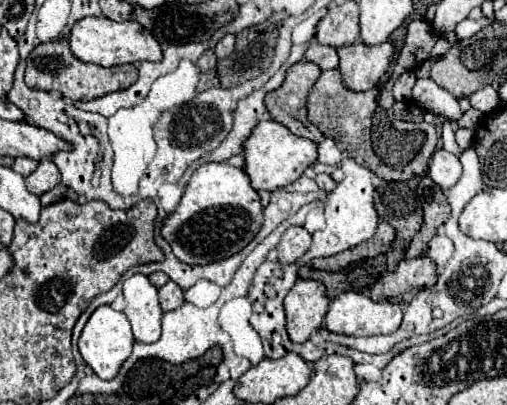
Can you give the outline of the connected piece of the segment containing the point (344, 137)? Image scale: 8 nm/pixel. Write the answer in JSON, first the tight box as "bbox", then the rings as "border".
{"bbox":[308,66,438,182],"border":[[[396,66],[394,72],[392,72],[392,76],[390,76],[383,87],[377,85],[372,88],[372,90],[366,90],[366,92],[350,92],[350,90],[342,84],[340,78],[334,78],[334,70],[326,70],[326,72],[318,78],[318,82],[314,84],[314,88],[312,88],[310,96],[308,96],[308,118],[310,118],[310,122],[314,122],[314,124],[324,132],[324,136],[334,138],[344,156],[354,158],[360,166],[366,166],[366,168],[370,168],[374,174],[378,174],[380,178],[392,180],[392,182],[410,180],[410,178],[414,178],[414,176],[418,176],[418,174],[424,174],[424,172],[428,170],[428,162],[430,162],[430,158],[432,158],[432,154],[434,154],[438,142],[437,131],[432,124],[424,122],[422,128],[416,128],[416,130],[420,130],[426,134],[426,140],[422,148],[420,148],[420,152],[416,154],[416,158],[414,158],[412,162],[408,162],[408,166],[402,168],[402,170],[394,170],[394,168],[386,166],[384,162],[380,162],[380,158],[378,158],[378,156],[374,154],[374,150],[372,150],[370,128],[372,128],[372,114],[374,114],[377,107],[381,107],[387,111],[392,125],[398,131],[404,131],[404,124],[422,124],[422,122],[412,123],[396,121],[392,113],[392,107],[395,103],[393,86],[398,78],[400,78],[400,74],[406,72],[406,70],[416,70],[416,66]]]}

